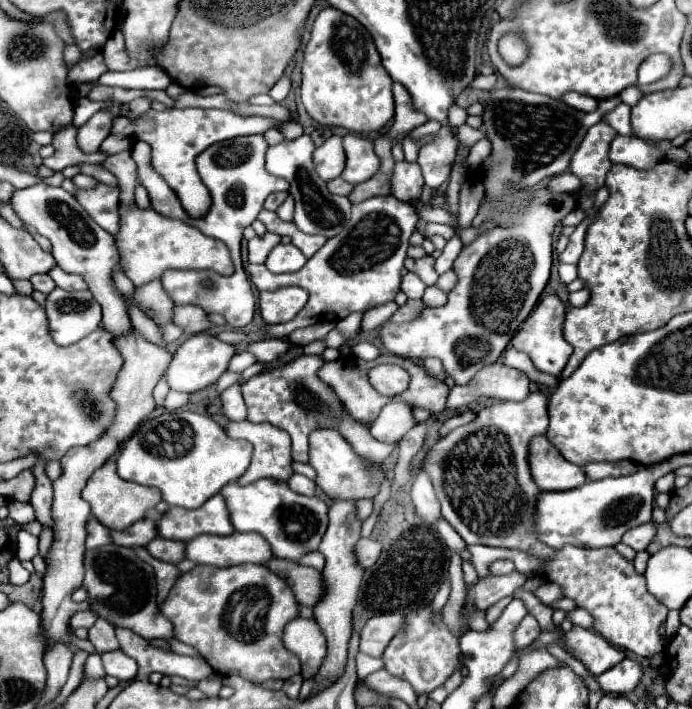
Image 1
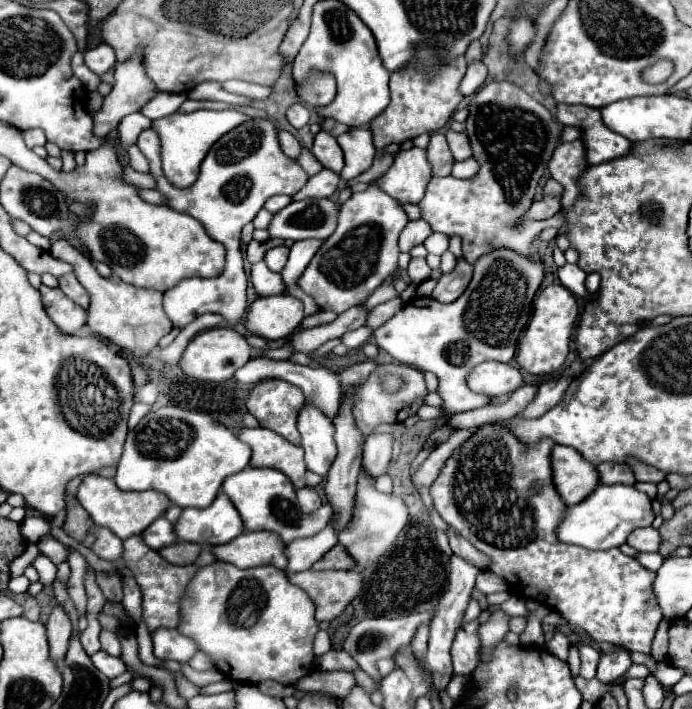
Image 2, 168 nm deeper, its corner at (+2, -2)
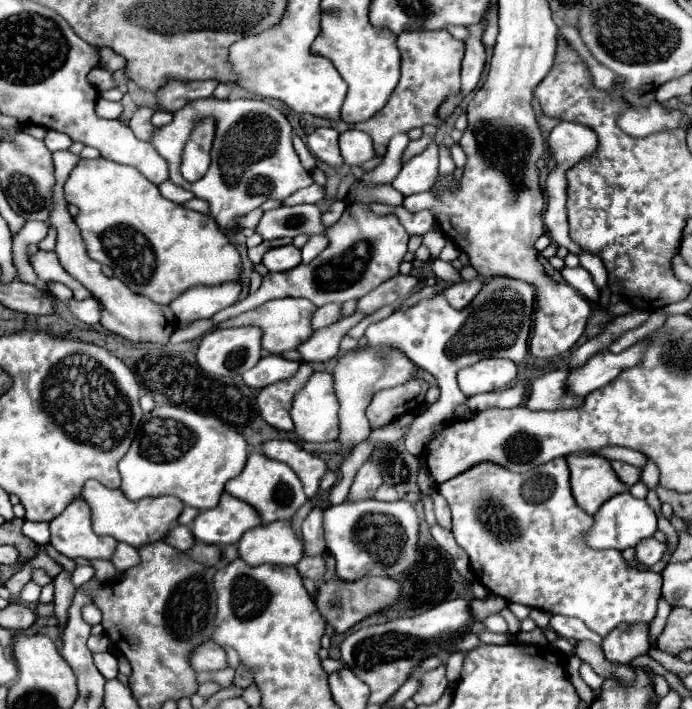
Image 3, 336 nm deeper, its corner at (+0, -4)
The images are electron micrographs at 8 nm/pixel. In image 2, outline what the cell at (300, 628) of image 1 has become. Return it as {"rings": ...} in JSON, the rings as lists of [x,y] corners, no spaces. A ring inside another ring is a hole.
{"rings":[[[319,630],[313,644],[315,644],[315,654],[325,654],[325,652],[329,652],[329,648],[331,648],[329,634],[327,634],[325,630]]]}

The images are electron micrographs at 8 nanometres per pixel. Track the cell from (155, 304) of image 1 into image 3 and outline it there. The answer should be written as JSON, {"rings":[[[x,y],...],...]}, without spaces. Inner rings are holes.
{"rings":[[[59,150],[53,152],[53,164],[55,164],[55,186],[53,186],[53,208],[49,212],[47,224],[57,230],[57,246],[55,252],[59,256],[59,262],[63,268],[77,278],[85,288],[93,292],[93,296],[101,304],[101,326],[113,334],[119,334],[131,342],[151,342],[151,344],[167,344],[169,336],[175,332],[175,326],[167,326],[167,316],[165,316],[165,306],[155,304],[153,300],[147,300],[145,296],[139,296],[131,292],[123,282],[117,278],[107,278],[103,274],[103,266],[87,256],[85,242],[81,238],[81,232],[73,220],[73,216],[67,210],[67,200],[63,196],[63,184],[69,178],[71,170],[79,164],[79,156],[71,154],[69,150]]]}

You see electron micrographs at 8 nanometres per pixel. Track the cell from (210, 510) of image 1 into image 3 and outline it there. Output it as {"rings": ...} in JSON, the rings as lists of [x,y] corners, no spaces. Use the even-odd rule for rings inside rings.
{"rings":[[[223,492],[221,502],[215,508],[199,512],[199,516],[191,524],[191,530],[195,538],[205,544],[227,546],[227,544],[237,544],[243,532],[259,524],[261,520],[255,508]]]}

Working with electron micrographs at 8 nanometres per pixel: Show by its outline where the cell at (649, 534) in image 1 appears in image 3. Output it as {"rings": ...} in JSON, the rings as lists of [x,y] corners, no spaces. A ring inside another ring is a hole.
{"rings":[[[647,538],[647,540],[641,540],[637,546],[635,546],[635,558],[639,564],[643,566],[653,566],[657,564],[665,554],[665,544],[657,542],[655,538]]]}

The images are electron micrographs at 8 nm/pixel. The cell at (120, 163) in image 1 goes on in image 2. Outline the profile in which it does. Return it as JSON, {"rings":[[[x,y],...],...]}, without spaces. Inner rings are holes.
{"rings":[[[133,112],[129,116],[125,116],[119,124],[119,138],[123,142],[123,148],[127,150],[131,144],[135,144],[137,136],[147,130],[151,126],[151,120],[149,118],[143,118],[141,112]]]}

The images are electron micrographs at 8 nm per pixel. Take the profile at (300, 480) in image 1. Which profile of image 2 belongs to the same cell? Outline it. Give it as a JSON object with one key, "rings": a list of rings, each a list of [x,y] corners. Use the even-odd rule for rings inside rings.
{"rings":[[[303,486],[303,488],[297,490],[297,500],[299,500],[299,506],[301,506],[303,512],[313,512],[321,506],[319,494],[309,486]]]}

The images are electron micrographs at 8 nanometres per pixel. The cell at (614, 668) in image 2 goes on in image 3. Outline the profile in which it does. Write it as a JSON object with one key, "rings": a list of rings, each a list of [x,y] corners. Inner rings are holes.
{"rings":[[[619,624],[615,630],[611,630],[605,638],[603,638],[603,652],[611,662],[621,662],[621,664],[629,664],[633,658],[647,654],[649,652],[649,624]]]}

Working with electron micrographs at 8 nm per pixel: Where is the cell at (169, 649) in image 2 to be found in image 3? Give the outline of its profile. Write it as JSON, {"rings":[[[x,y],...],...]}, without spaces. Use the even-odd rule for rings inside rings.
{"rings":[[[203,642],[191,656],[191,664],[197,672],[215,672],[229,668],[225,650],[215,642]]]}

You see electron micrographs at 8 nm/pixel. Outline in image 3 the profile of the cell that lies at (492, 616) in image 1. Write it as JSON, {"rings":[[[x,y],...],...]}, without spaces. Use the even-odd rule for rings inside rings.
{"rings":[[[453,652],[447,660],[447,680],[449,684],[455,684],[459,680],[459,672],[463,666],[463,654],[461,652]]]}

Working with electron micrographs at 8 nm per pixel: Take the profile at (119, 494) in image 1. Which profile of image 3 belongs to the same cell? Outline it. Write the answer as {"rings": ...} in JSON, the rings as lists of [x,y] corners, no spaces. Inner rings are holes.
{"rings":[[[87,480],[83,488],[83,498],[91,504],[93,512],[93,530],[99,536],[113,536],[117,542],[131,544],[133,548],[141,548],[151,542],[159,542],[167,536],[173,522],[183,512],[185,504],[177,496],[159,496],[159,498],[143,498],[139,502],[131,502],[125,498],[121,490],[113,490],[103,486],[97,480]]]}

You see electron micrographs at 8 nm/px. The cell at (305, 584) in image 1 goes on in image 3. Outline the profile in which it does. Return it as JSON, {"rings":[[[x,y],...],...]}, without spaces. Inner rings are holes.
{"rings":[[[371,576],[371,578],[363,578],[357,582],[343,582],[343,580],[329,580],[323,582],[319,586],[319,592],[315,596],[315,604],[319,608],[319,612],[327,618],[327,624],[331,624],[335,628],[335,632],[347,632],[351,630],[355,624],[359,624],[361,620],[369,618],[371,614],[377,614],[385,608],[395,606],[403,596],[403,584],[399,580],[393,578],[379,578],[379,576]]]}

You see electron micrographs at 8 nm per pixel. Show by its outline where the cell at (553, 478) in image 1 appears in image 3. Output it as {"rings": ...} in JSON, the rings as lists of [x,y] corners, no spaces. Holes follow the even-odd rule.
{"rings":[[[571,454],[567,456],[567,464],[571,470],[573,496],[577,504],[591,516],[609,498],[629,490],[627,484],[619,484],[619,478],[607,458],[591,454]]]}

